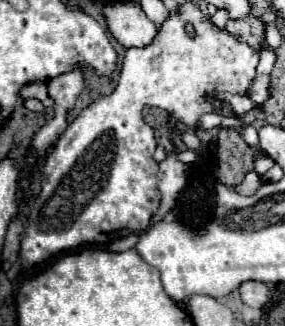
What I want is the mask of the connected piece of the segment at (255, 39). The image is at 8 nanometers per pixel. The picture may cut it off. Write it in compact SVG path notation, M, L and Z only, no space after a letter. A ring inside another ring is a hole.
M250 16L246 20L236 20L236 22L228 22L226 32L230 32L232 36L238 36L238 40L250 44L252 48L260 48L260 44L264 42L264 24Z

